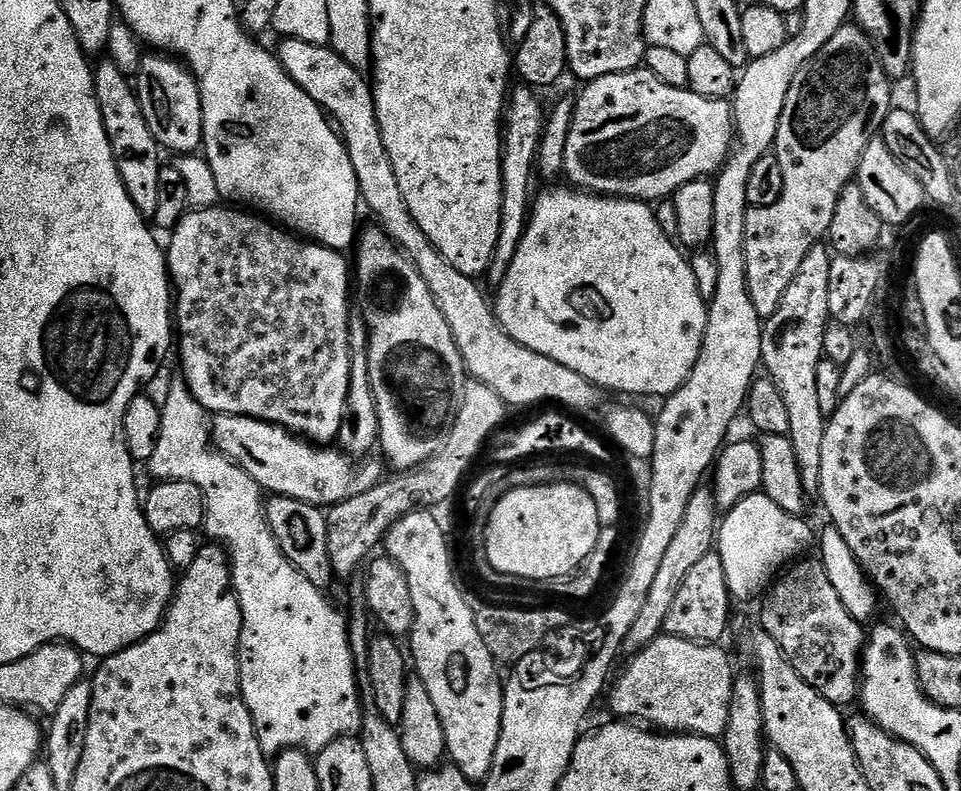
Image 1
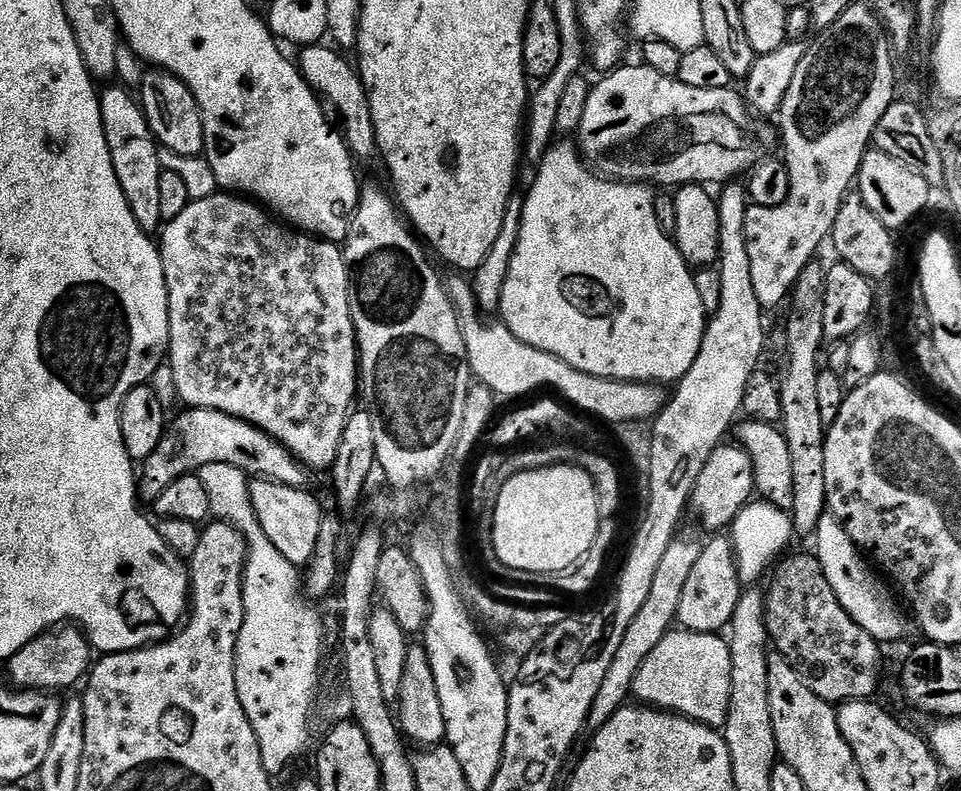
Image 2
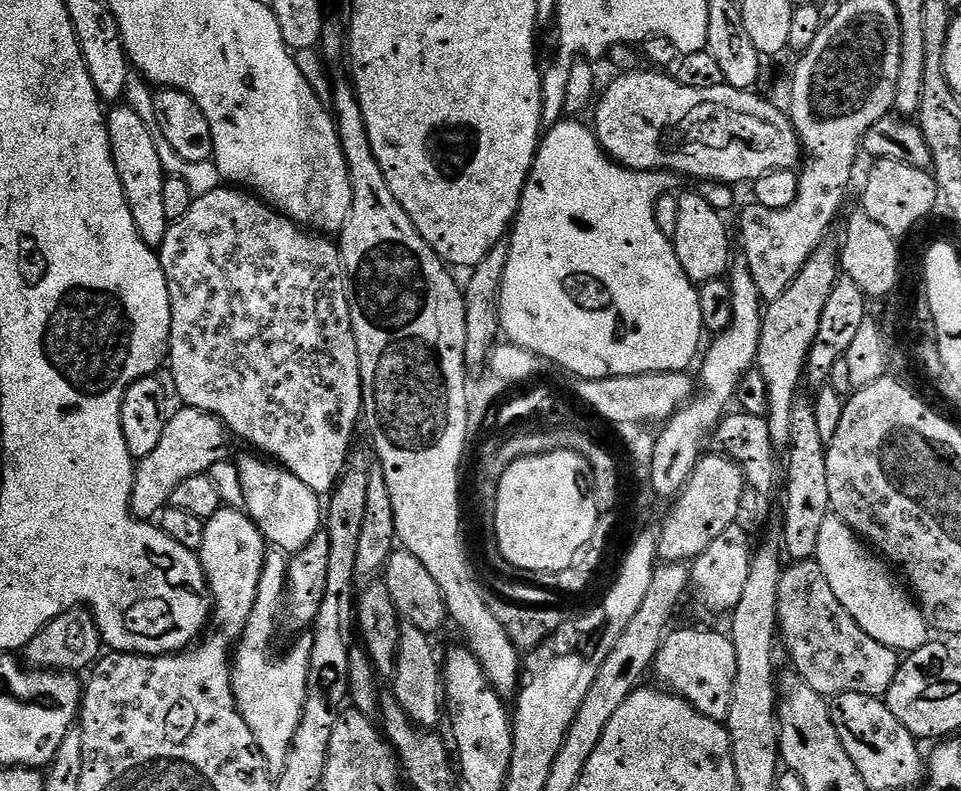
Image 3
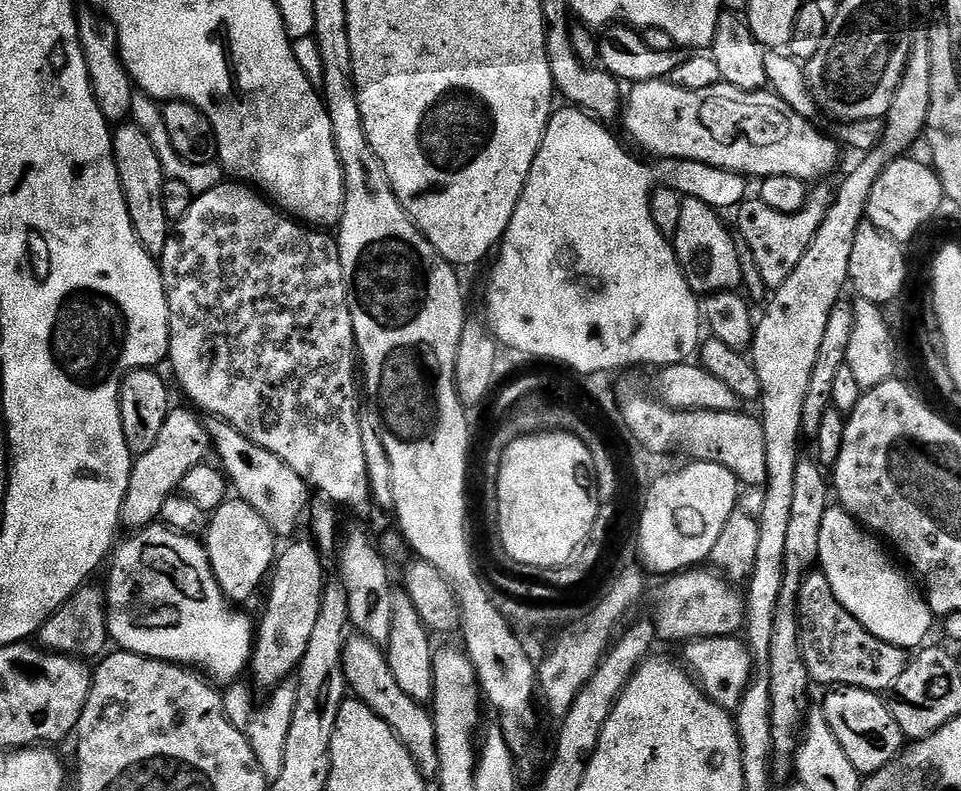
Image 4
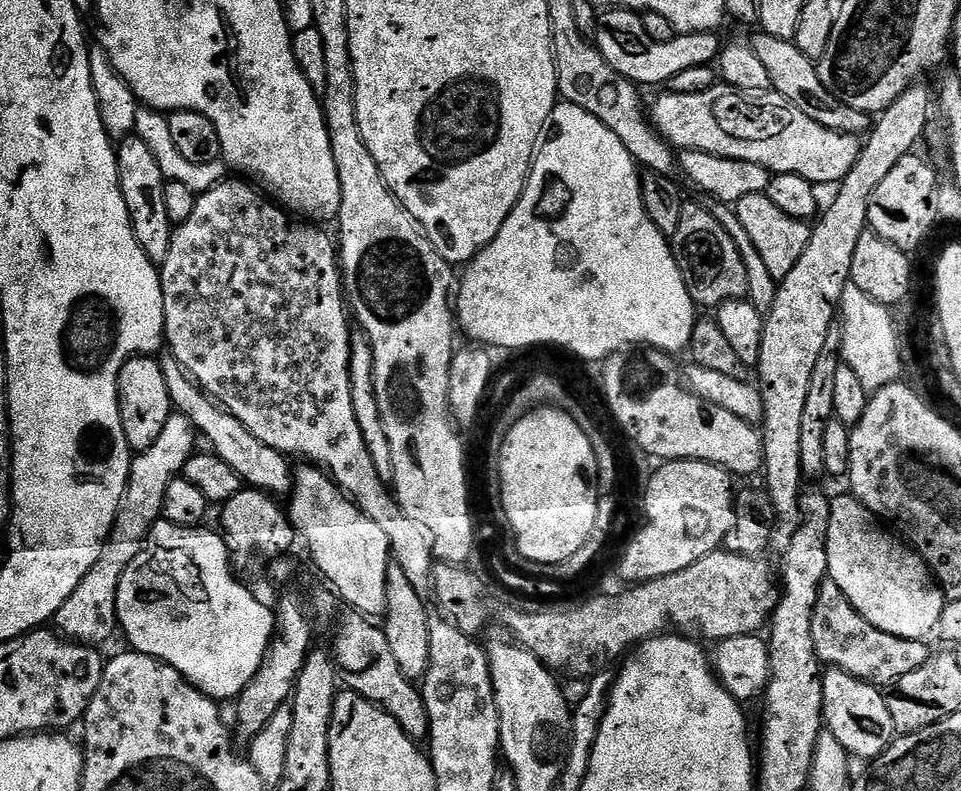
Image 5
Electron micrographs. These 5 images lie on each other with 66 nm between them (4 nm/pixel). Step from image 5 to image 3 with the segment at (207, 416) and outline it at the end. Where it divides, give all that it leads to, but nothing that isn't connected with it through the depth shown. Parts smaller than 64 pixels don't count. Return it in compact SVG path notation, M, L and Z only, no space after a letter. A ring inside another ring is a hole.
M260 454L235 457L238 482L244 499L242 508L258 526L265 541L284 554L297 552L322 531L322 496L306 482L294 478L285 468Z

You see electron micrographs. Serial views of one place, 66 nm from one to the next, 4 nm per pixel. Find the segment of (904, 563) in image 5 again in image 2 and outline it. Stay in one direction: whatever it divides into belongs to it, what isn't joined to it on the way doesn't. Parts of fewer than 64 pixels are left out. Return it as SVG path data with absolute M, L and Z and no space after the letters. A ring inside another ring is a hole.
M825 514L822 522L818 522L814 543L814 554L819 558L822 570L826 574L826 582L830 582L846 614L850 614L850 618L854 618L854 622L858 622L858 626L862 626L862 630L866 630L866 634L870 634L878 642L902 639L908 632L908 624L910 628L909 617L902 611L899 603L896 605L892 601L893 593L889 585L873 571L864 553L857 548L850 534L846 534L844 527L831 514Z

